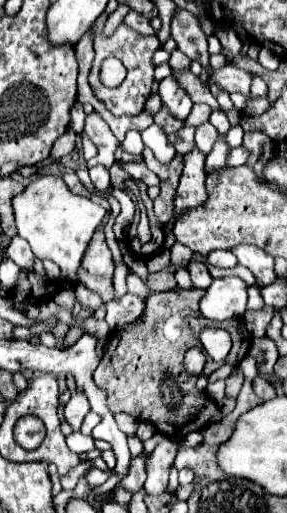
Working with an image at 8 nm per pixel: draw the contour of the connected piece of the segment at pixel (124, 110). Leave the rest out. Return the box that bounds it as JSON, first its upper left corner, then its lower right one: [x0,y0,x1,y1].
[89,16,161,116]

